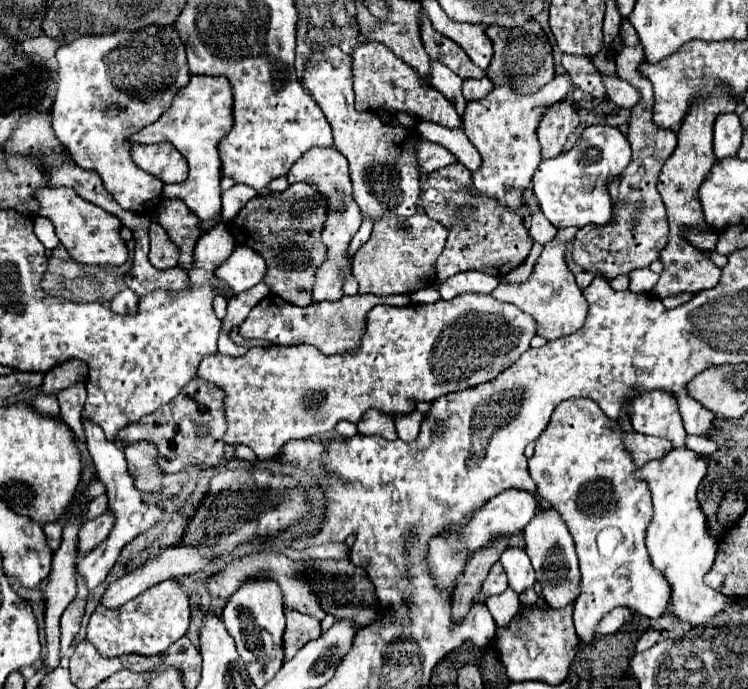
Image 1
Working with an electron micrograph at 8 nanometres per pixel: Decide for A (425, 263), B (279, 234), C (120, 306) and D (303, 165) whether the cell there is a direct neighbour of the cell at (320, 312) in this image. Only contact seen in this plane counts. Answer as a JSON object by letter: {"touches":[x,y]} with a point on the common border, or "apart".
{"A":{"touches":[383,295]},"B":{"touches":[292,303]},"C":"apart","D":{"touches":[329,300]}}

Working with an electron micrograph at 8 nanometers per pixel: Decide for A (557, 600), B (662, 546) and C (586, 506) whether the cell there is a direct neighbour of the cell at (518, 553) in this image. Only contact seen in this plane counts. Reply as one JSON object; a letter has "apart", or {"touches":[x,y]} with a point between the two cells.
{"A":{"touches":[530,563]},"B":"apart","C":"apart"}

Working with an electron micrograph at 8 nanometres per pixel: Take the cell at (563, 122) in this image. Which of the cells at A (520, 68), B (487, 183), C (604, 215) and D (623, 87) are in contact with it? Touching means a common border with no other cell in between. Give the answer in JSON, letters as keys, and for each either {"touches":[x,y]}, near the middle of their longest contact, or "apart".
{"A":"apart","B":{"touches":[536,127]},"C":{"touches":[552,157]},"D":"apart"}

